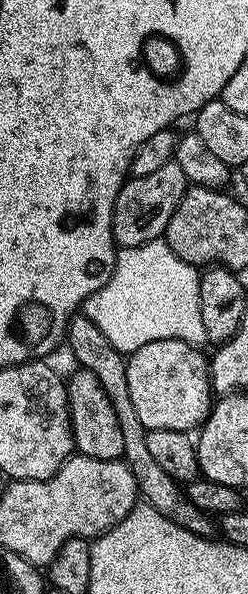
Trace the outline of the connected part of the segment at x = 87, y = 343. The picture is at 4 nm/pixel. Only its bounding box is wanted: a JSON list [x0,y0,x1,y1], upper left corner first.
[66,313,215,539]

